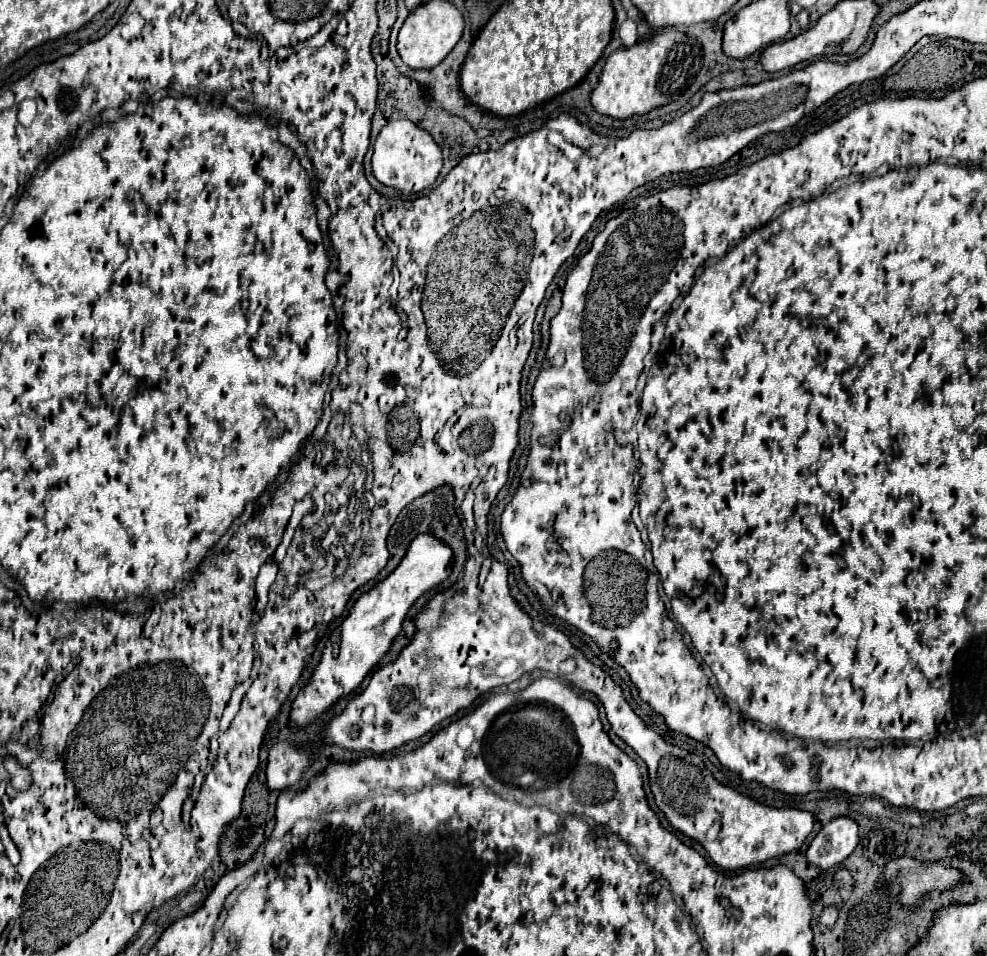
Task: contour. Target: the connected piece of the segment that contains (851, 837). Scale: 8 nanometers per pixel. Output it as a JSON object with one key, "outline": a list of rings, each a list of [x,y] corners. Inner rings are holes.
{"outline":[[[839,816],[819,830],[819,834],[809,844],[805,856],[809,864],[821,870],[829,870],[841,864],[855,850],[857,842],[857,824],[851,818]]]}

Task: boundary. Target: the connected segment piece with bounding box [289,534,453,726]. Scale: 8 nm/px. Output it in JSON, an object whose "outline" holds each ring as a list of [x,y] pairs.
{"outline":[[[419,534],[407,548],[405,558],[401,564],[375,588],[365,592],[351,608],[349,616],[343,620],[343,624],[335,630],[335,634],[341,638],[341,644],[337,652],[333,652],[331,642],[327,644],[323,658],[319,666],[313,672],[311,682],[299,692],[297,700],[293,702],[291,710],[291,724],[305,726],[319,714],[323,714],[337,698],[347,696],[353,692],[363,678],[373,670],[381,658],[391,648],[393,640],[401,634],[403,622],[407,618],[407,612],[413,608],[413,604],[431,588],[443,584],[451,574],[451,560],[453,552],[449,544],[445,544],[441,538],[433,534]]]}

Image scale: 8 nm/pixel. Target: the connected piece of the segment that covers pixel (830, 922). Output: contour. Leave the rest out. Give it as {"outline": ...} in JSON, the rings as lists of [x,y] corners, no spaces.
{"outline":[[[829,906],[829,908],[823,910],[823,914],[821,914],[821,918],[819,918],[819,924],[821,924],[825,930],[829,930],[829,928],[835,926],[837,916],[839,916],[839,908],[837,908],[837,906]]]}

